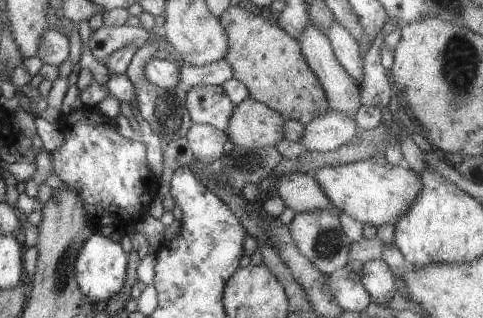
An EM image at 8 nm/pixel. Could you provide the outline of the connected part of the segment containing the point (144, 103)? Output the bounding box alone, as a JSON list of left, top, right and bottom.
[125,37,193,142]

